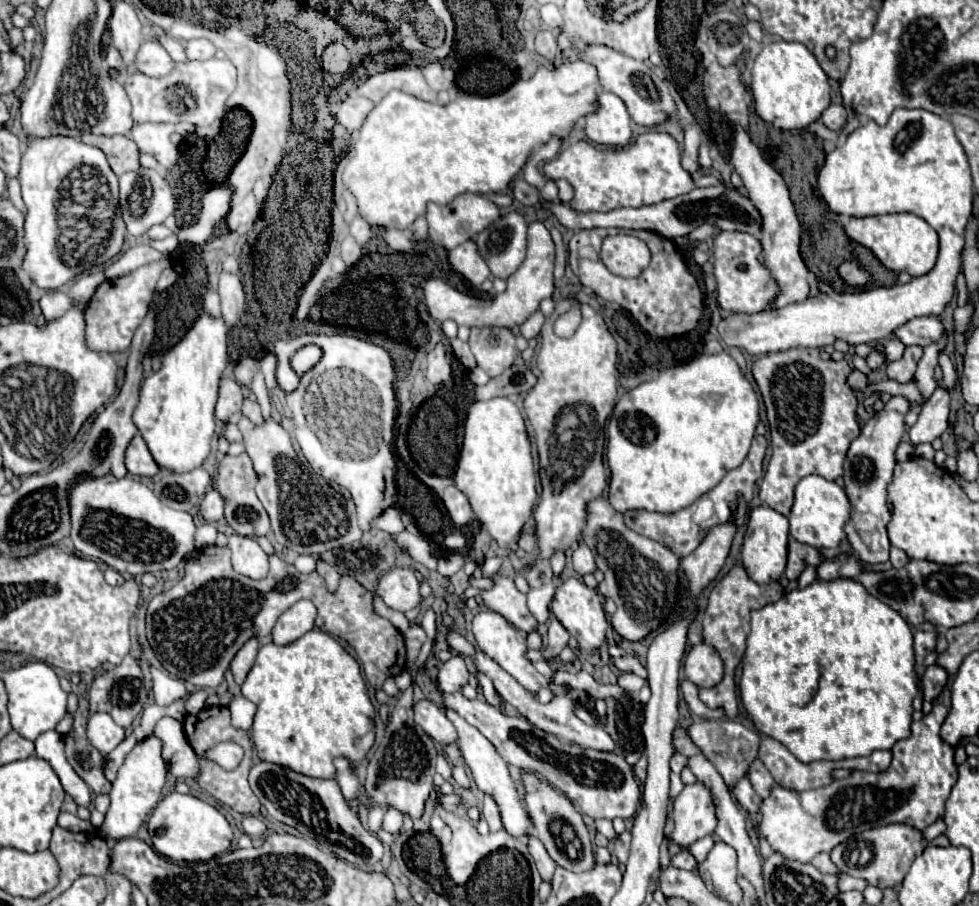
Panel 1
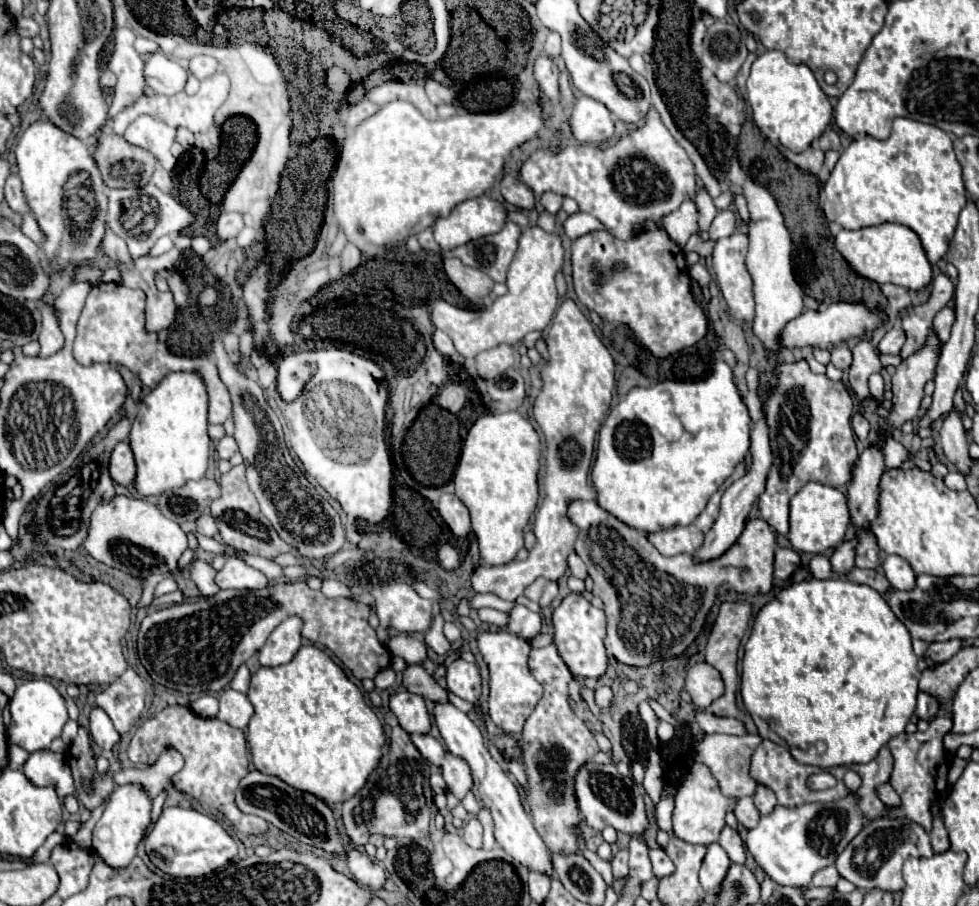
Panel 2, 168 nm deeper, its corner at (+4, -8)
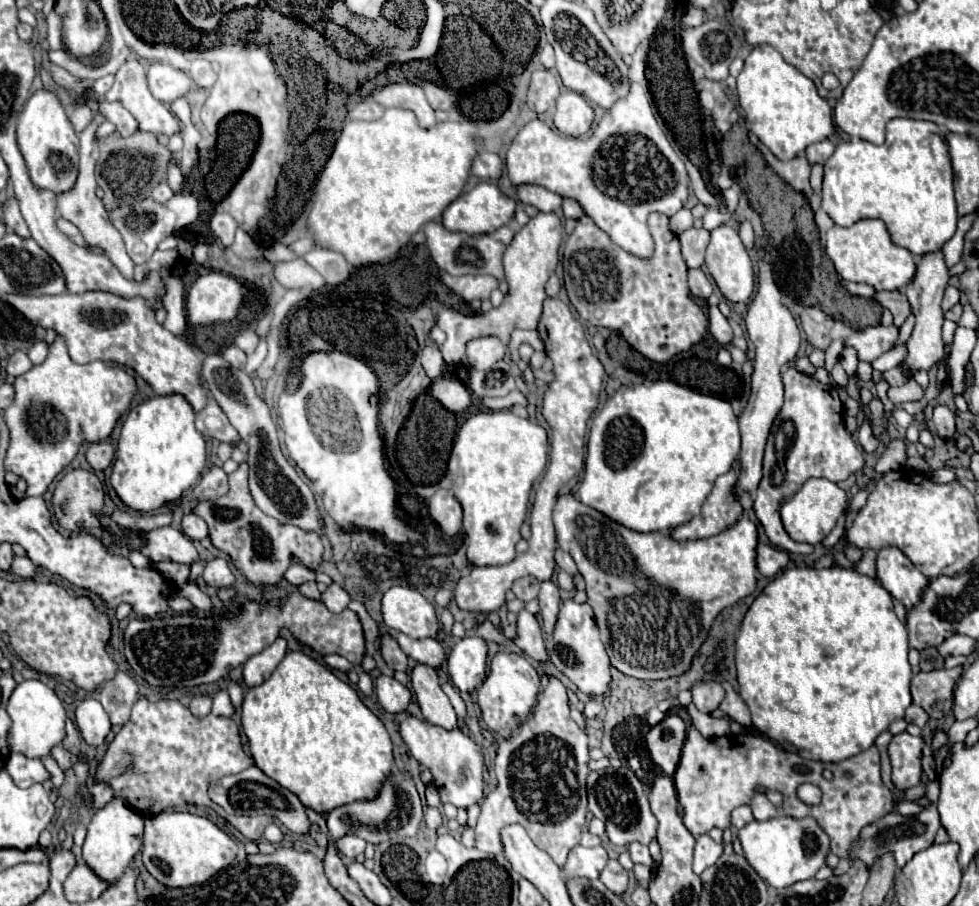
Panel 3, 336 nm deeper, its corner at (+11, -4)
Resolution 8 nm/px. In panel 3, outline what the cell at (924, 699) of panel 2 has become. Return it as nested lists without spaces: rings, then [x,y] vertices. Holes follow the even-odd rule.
[[[911,703],[907,707],[907,713],[905,713],[905,721],[907,723],[915,723],[915,725],[923,727],[927,723],[927,719],[929,719],[929,715],[927,715],[927,711],[923,711],[923,707],[919,707],[915,703]]]

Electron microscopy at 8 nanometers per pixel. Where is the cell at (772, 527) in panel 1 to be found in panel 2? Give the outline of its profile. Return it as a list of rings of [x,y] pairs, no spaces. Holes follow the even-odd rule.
[[[572,501],[568,505],[568,519],[578,527],[576,553],[586,563],[588,575],[594,581],[594,595],[604,601],[604,613],[608,617],[608,637],[606,649],[616,661],[630,667],[648,667],[654,661],[674,659],[682,655],[698,637],[704,627],[706,615],[710,613],[720,587],[744,595],[766,595],[772,591],[772,571],[774,571],[774,547],[776,535],[764,519],[752,519],[746,523],[738,541],[720,557],[710,561],[694,561],[694,555],[674,555],[664,557],[648,541],[642,531],[628,527],[614,515],[598,507],[596,501]]]

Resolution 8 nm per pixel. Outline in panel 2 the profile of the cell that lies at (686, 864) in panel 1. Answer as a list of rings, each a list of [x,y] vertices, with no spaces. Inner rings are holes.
[[[650,845],[650,847],[648,847],[648,853],[650,853],[652,871],[654,871],[654,875],[656,875],[658,879],[674,873],[674,863],[672,863],[672,859],[670,859],[658,845]]]

